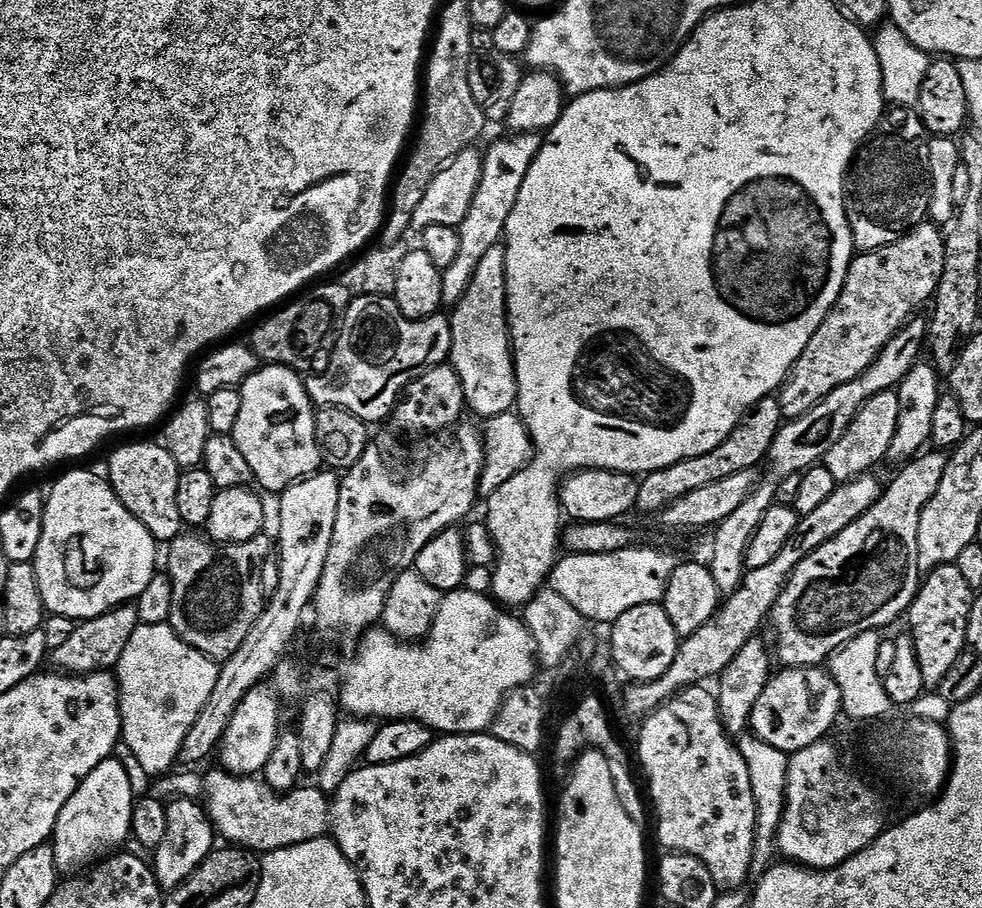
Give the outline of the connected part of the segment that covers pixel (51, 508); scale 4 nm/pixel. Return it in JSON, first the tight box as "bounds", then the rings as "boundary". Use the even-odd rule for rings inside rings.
{"bounds":[34,472,158,621],"boundary":[[[68,472],[56,485],[52,488],[52,493],[47,493],[44,501],[44,517],[42,518],[42,542],[38,542],[38,550],[34,567],[36,569],[36,577],[38,578],[38,590],[42,590],[42,602],[45,609],[51,615],[65,616],[74,621],[89,620],[90,618],[98,618],[102,614],[106,614],[112,608],[118,608],[122,604],[131,604],[136,602],[146,586],[150,584],[150,580],[158,573],[156,567],[156,548],[158,542],[150,534],[150,530],[146,530],[146,526],[142,526],[142,522],[138,522],[138,518],[134,518],[134,514],[130,514],[130,510],[118,498],[118,494],[113,490],[112,485],[108,483],[103,475],[95,476],[92,472]]]}

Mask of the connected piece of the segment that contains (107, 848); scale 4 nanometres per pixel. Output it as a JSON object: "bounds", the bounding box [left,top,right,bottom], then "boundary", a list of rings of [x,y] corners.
{"bounds":[51,757,136,877],"boundary":[[[112,757],[96,766],[58,816],[51,845],[56,870],[61,877],[81,875],[121,849],[126,838],[131,837],[136,794],[127,768],[118,760]]]}

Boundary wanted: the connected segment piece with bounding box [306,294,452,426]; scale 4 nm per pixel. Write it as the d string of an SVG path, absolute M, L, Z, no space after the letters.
M360 294L344 312L332 361L323 369L322 375L307 377L308 393L317 406L341 408L365 424L375 426L379 420L387 421L391 417L409 384L422 373L445 363L451 355L452 322L447 315L411 320L406 318L392 296Z

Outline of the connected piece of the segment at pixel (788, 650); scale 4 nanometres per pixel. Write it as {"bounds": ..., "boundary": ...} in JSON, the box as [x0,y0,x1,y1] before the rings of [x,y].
{"bounds":[770,450,948,668],"boundary":[[[928,450],[923,454],[907,461],[899,469],[900,472],[892,480],[892,485],[885,487],[880,493],[880,501],[871,508],[862,518],[858,518],[850,526],[846,526],[846,530],[842,530],[842,534],[838,534],[838,538],[834,538],[830,542],[826,542],[822,546],[818,546],[818,550],[814,550],[806,557],[801,564],[792,572],[792,577],[788,580],[788,585],[782,590],[782,594],[778,598],[778,602],[772,608],[770,617],[770,628],[772,624],[772,632],[776,635],[776,648],[774,644],[774,656],[777,661],[781,660],[784,668],[815,668],[823,665],[824,659],[831,652],[847,649],[852,639],[858,638],[864,631],[884,630],[887,624],[892,624],[896,619],[903,617],[907,613],[908,607],[914,602],[914,598],[920,592],[922,583],[922,569],[920,567],[920,559],[918,558],[918,522],[922,518],[922,510],[930,502],[930,498],[934,498],[934,494],[938,494],[938,486],[942,482],[942,474],[946,474],[946,466],[948,465],[948,456],[940,450]]]}

